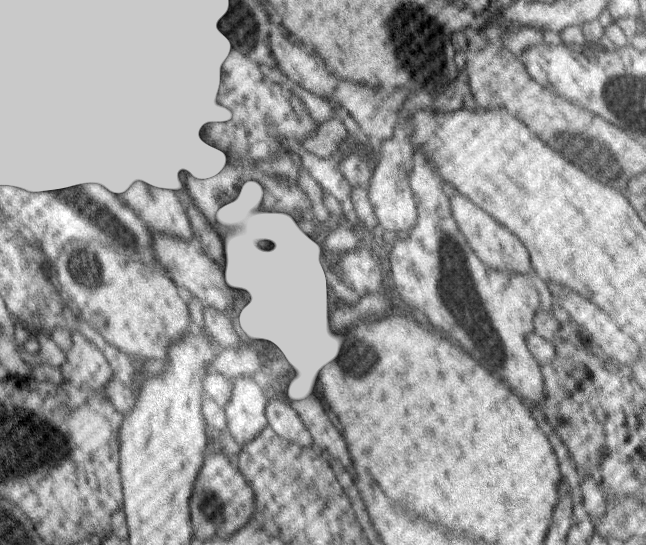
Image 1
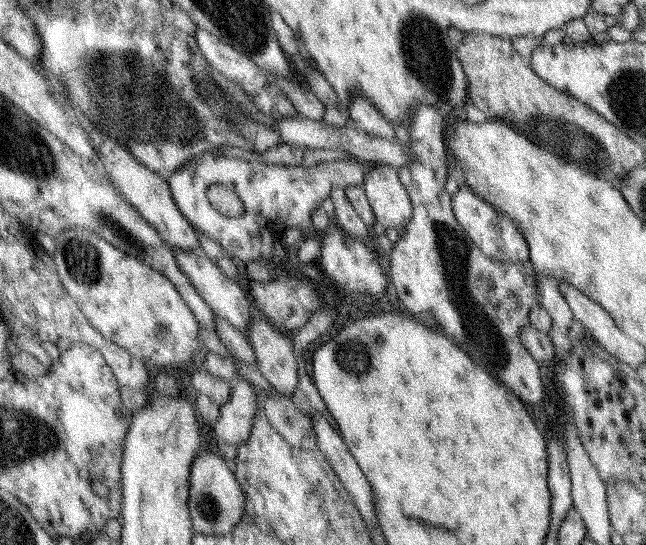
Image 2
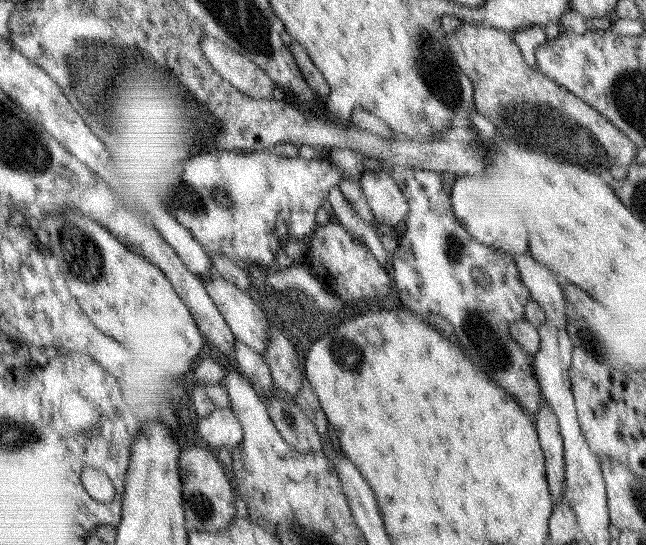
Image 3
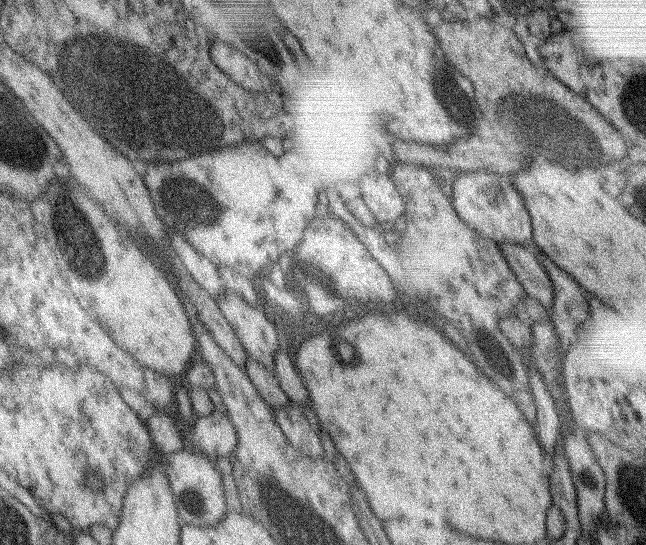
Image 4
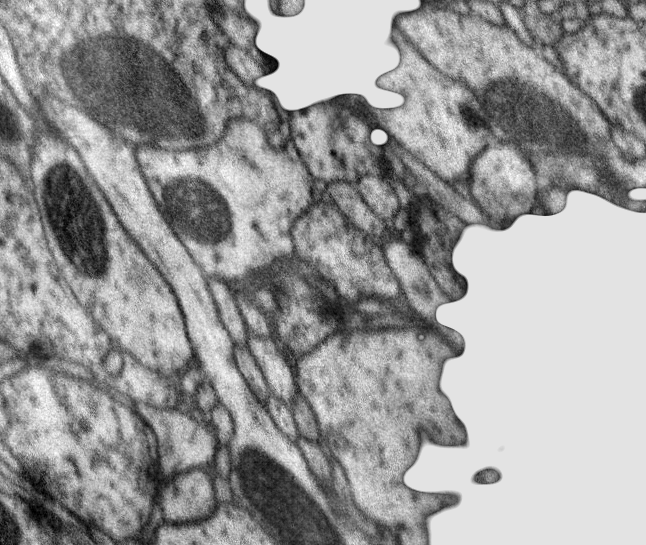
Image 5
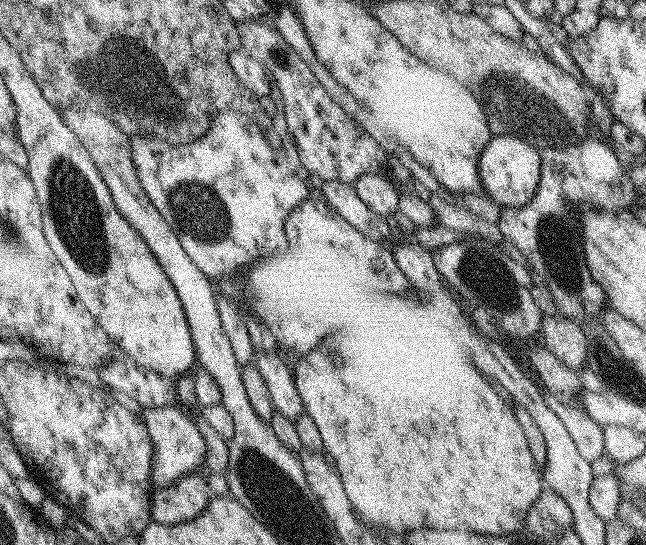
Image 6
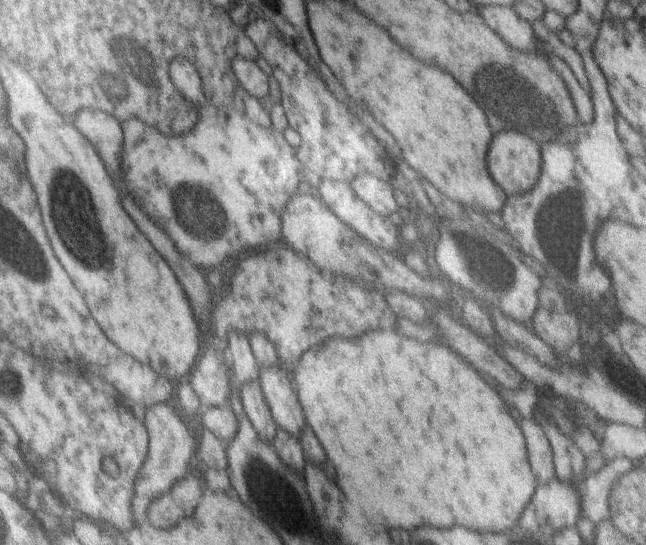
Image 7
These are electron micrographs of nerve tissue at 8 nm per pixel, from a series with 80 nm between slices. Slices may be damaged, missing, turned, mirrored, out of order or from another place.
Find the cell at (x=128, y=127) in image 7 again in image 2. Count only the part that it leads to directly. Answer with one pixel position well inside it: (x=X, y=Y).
(x=277, y=198)

